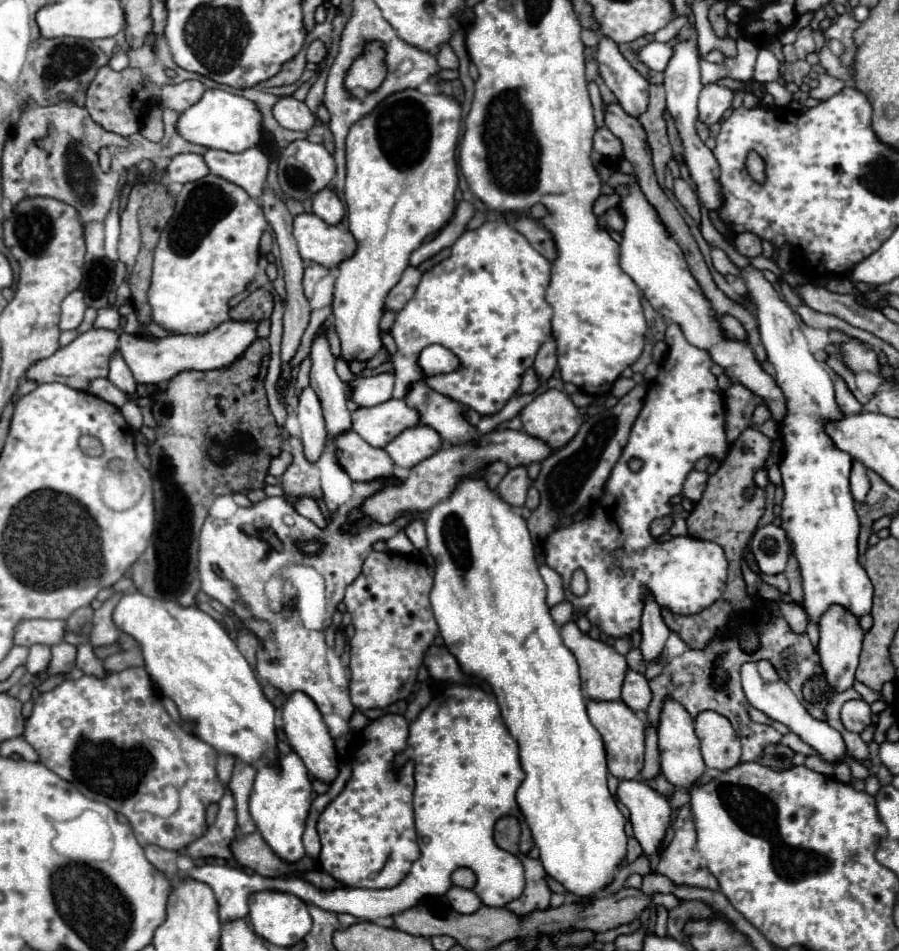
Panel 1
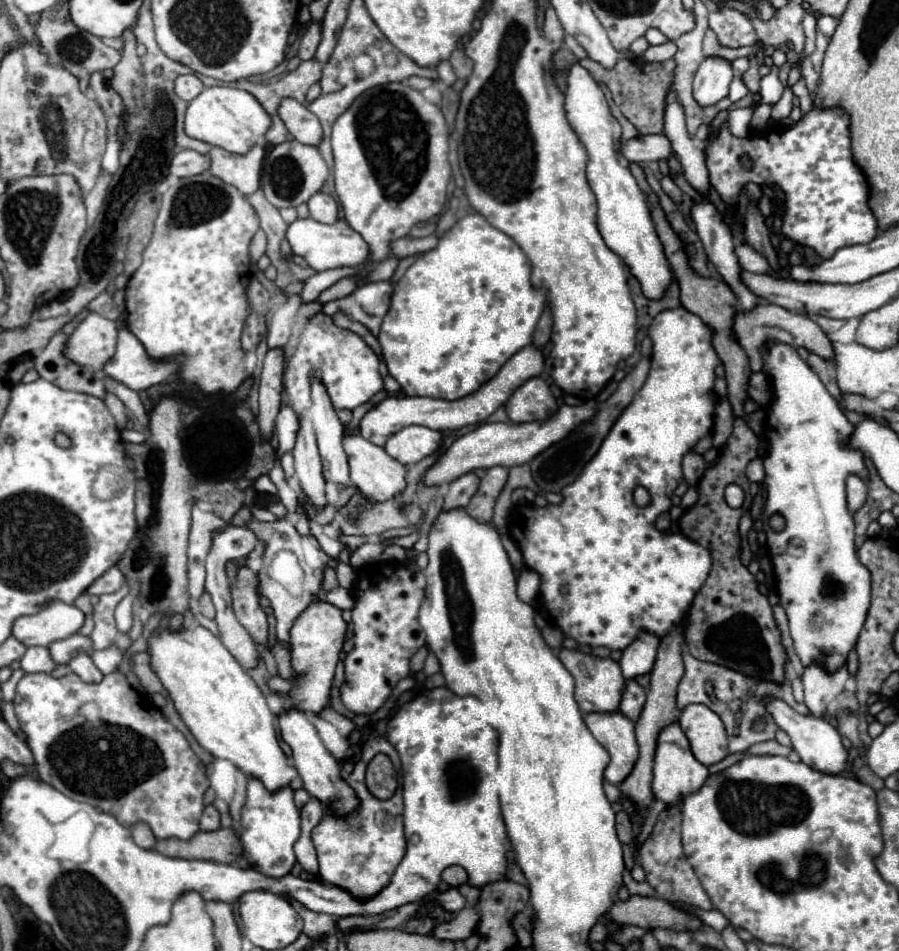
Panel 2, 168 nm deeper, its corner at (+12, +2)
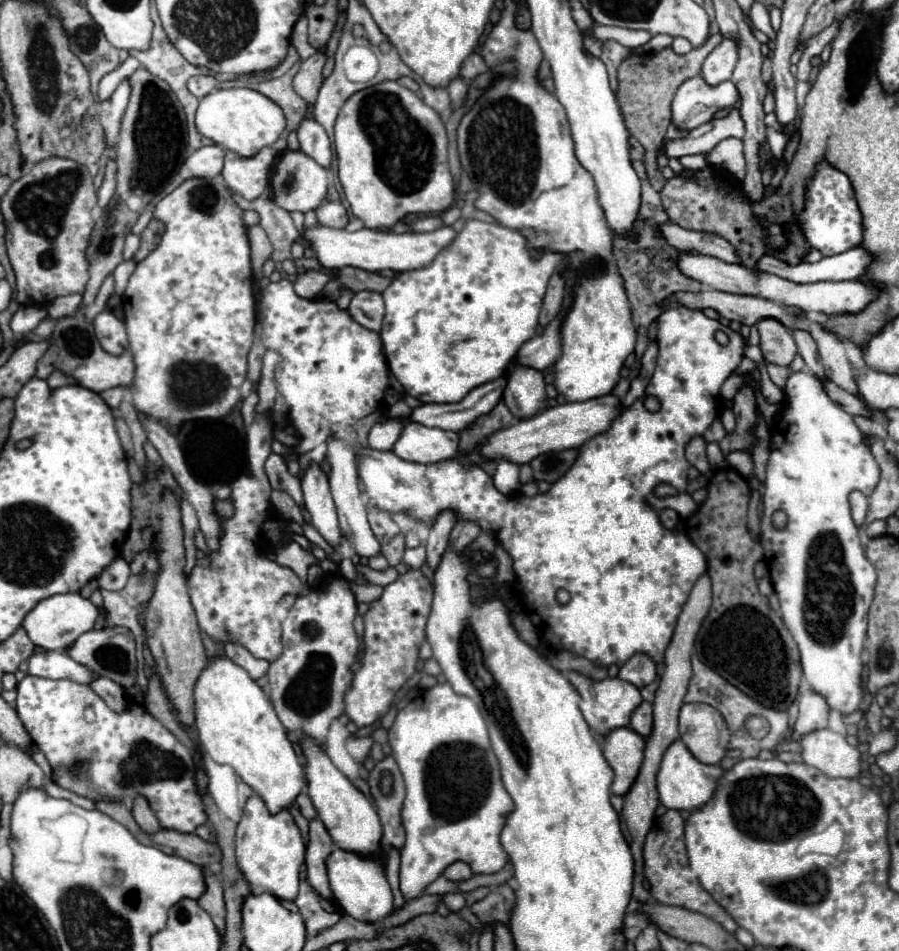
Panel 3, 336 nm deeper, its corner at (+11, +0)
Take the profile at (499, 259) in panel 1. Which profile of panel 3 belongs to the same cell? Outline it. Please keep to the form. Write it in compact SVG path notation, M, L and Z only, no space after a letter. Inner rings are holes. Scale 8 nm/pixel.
M467 221L463 231L457 233L457 239L453 241L453 245L445 247L435 261L425 267L425 269L417 269L417 271L407 271L407 273L399 273L397 279L391 281L391 285L381 293L385 299L385 319L383 319L383 329L381 329L381 339L385 345L385 355L387 355L387 363L391 373L397 377L397 381L405 387L407 395L417 397L423 403L451 403L451 401L461 401L471 389L495 381L495 377L501 377L509 365L509 361L517 355L519 347L529 341L535 335L537 329L537 319L539 319L539 311L541 311L541 301L547 289L547 281L551 277L551 273L563 263L567 261L567 255L563 253L553 253L553 251L541 251L539 257L533 257L533 249L527 247L525 237L509 227L503 227L499 223L483 223L483 221Z

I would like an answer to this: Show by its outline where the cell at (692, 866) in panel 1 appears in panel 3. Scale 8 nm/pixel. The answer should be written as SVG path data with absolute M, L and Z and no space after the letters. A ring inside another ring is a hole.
M667 811L663 817L657 819L655 827L651 829L651 833L647 835L645 841L645 849L643 849L643 857L645 857L645 877L651 883L651 897L663 905L677 905L677 907L685 907L689 911L697 911L703 913L711 919L715 919L717 923L721 923L727 931L735 933L737 925L735 921L729 917L729 913L699 885L697 877L691 873L689 869L689 861L687 861L687 853L685 853L685 835L683 835L683 817L679 811Z

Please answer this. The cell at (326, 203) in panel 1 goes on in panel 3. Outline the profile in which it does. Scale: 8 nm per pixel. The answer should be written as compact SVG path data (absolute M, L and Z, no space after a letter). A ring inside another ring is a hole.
M325 201L319 209L317 209L317 219L321 225L331 227L331 229L345 229L349 223L347 211L341 205L341 201Z

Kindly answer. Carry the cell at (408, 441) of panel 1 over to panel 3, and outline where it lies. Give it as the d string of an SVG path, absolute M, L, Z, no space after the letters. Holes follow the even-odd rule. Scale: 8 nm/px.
M409 421L403 427L399 441L393 445L393 453L397 453L405 461L415 463L439 463L445 459L453 459L459 447L459 433L431 429L421 423Z

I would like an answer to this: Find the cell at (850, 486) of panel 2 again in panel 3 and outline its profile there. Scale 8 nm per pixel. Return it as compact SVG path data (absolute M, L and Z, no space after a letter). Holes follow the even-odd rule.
M853 491L849 495L849 503L851 503L851 515L853 515L853 521L857 527L863 525L865 521L865 515L867 515L867 497L859 491Z

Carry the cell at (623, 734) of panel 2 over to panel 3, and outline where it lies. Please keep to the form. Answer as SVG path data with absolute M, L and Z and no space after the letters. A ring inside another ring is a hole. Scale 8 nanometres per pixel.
M629 727L615 729L605 737L603 755L615 771L615 779L611 785L611 791L615 795L623 797L627 789L631 789L639 773L639 765L643 763L643 745L645 739Z

